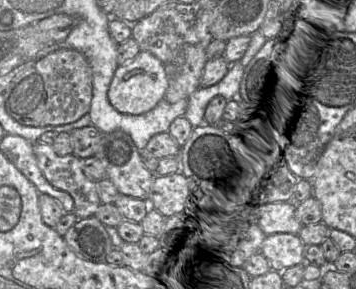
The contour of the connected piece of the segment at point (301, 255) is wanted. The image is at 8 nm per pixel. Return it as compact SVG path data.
M269 232L265 233L260 252L273 271L283 272L305 263L305 247L298 234Z

